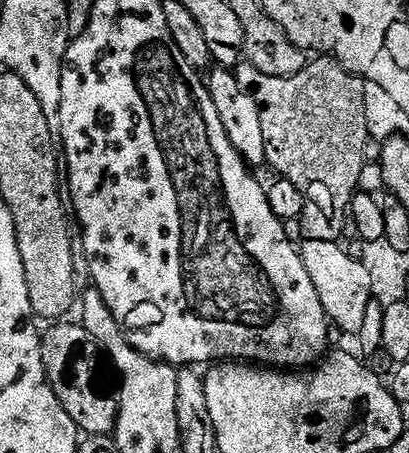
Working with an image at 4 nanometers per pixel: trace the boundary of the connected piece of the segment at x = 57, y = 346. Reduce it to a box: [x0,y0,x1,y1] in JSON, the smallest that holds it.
[42,321,118,437]

